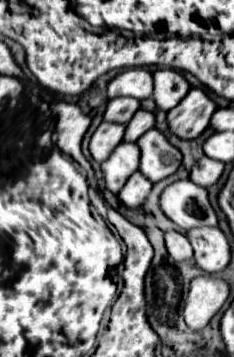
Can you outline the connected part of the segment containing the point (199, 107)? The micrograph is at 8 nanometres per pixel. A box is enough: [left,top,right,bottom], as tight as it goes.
[167,88,215,138]

